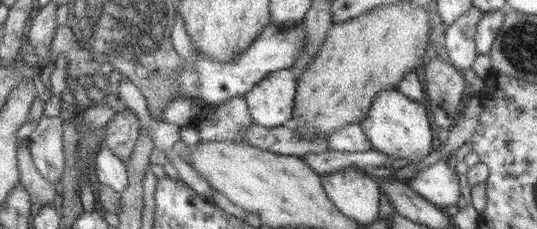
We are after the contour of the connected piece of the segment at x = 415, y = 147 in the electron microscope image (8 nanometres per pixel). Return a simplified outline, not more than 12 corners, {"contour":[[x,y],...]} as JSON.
{"contour":[[379,92],[360,125],[373,149],[413,164],[433,150],[421,103]]}

